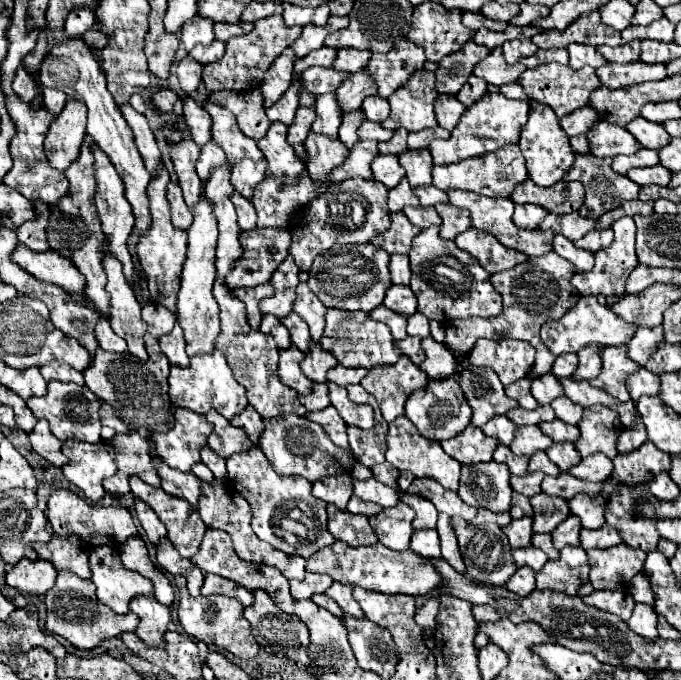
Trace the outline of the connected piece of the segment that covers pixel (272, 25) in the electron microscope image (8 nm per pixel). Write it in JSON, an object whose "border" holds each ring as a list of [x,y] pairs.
{"border":[[[269,16],[263,20],[257,20],[253,32],[249,32],[245,36],[231,38],[227,42],[225,56],[219,62],[207,64],[203,68],[203,84],[205,84],[207,92],[209,94],[221,92],[221,90],[247,92],[247,90],[259,88],[263,82],[261,76],[267,72],[267,68],[273,64],[273,60],[299,38],[299,34],[301,34],[301,28],[289,28],[283,22],[283,16]]]}

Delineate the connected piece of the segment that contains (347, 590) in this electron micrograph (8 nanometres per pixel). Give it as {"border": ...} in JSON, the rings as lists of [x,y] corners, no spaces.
{"border":[[[333,582],[333,584],[327,588],[327,596],[333,598],[333,600],[341,606],[343,614],[355,616],[355,618],[363,618],[363,612],[361,612],[359,604],[357,604],[355,598],[353,598],[353,586],[351,586],[351,584]]]}

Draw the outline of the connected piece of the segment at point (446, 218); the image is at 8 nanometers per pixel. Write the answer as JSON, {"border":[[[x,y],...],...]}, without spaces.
{"border":[[[437,204],[435,210],[443,220],[439,236],[443,236],[445,240],[455,240],[457,234],[465,232],[471,226],[469,212],[461,210],[461,208],[455,208],[453,204]]]}

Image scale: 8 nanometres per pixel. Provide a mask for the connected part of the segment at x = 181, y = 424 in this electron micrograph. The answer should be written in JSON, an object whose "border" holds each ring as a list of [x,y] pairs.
{"border":[[[177,408],[173,428],[151,434],[153,450],[149,454],[159,458],[169,468],[191,472],[191,468],[201,462],[201,450],[207,446],[209,434],[211,426],[205,416]]]}

